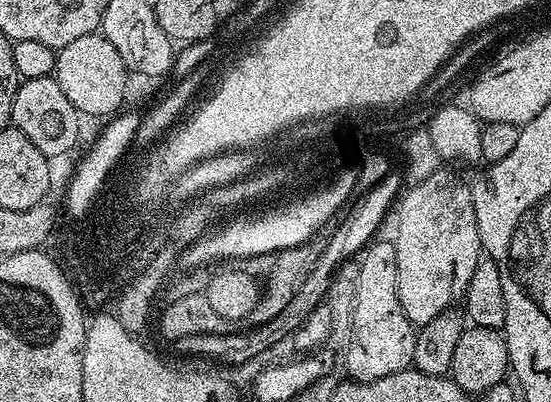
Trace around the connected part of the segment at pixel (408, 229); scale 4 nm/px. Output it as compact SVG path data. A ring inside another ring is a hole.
M440 170L429 174L421 182L411 184L402 193L397 204L395 216L395 236L393 243L397 254L397 298L401 302L401 310L405 310L405 318L416 326L433 322L442 312L448 311L455 299L464 295L467 283L477 269L481 259L481 245L477 230L477 214L473 210L473 194L471 184L451 172Z

